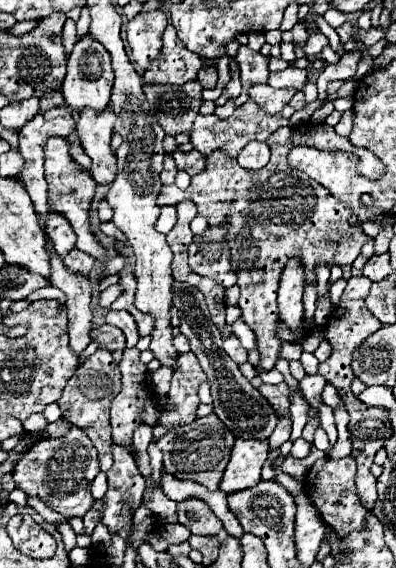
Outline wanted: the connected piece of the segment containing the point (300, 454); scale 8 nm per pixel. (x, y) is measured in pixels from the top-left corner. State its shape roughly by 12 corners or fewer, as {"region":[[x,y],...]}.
{"region":[[298,438],[292,446],[292,458],[302,460],[310,454],[306,440]]}

